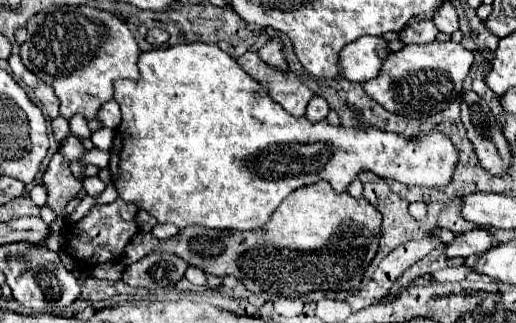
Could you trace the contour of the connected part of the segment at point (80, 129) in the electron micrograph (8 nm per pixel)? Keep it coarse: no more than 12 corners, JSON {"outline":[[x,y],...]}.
{"outline":[[77,114],[69,121],[74,134],[91,137],[88,122],[83,115]]}

